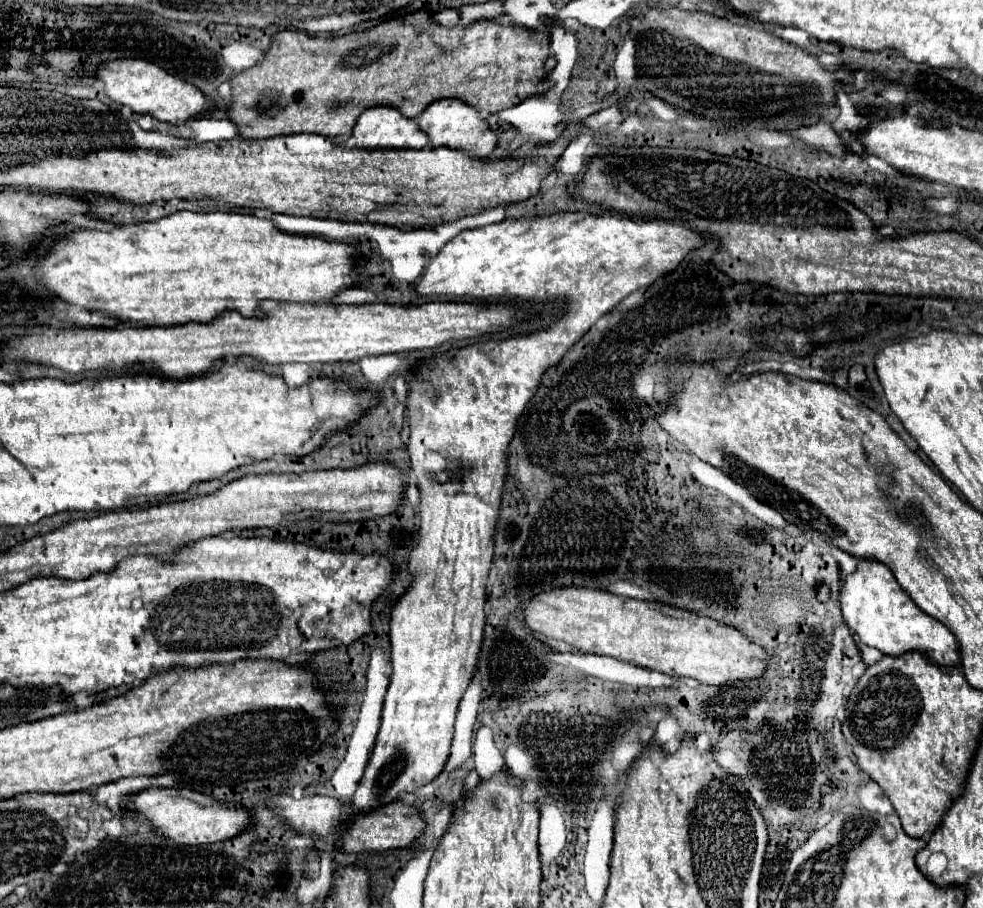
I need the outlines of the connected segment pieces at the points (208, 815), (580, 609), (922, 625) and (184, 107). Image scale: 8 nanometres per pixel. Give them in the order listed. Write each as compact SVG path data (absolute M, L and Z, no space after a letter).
M186 787L142 789L132 795L130 803L134 805L134 811L144 817L162 839L172 841L176 845L208 845L224 841L238 835L252 823L250 815L240 805L224 805Z
M556 587L532 597L522 613L526 625L550 641L564 641L578 651L608 655L666 675L692 677L706 685L754 679L766 669L768 655L764 649L746 641L736 629L656 601L640 601L588 587Z
M858 559L856 571L844 579L840 591L840 605L844 621L858 635L858 639L864 645L882 651L884 655L898 657L910 649L918 649L924 655L936 653L936 663L944 667L956 665L960 661L958 641L950 633L950 629L946 629L946 625L942 625L938 619L924 613L898 585L892 571L884 563Z
M116 59L100 63L96 69L96 79L104 83L104 93L118 105L128 105L138 115L150 115L158 121L186 121L212 107L212 103L190 83L184 83L158 65L144 59Z

